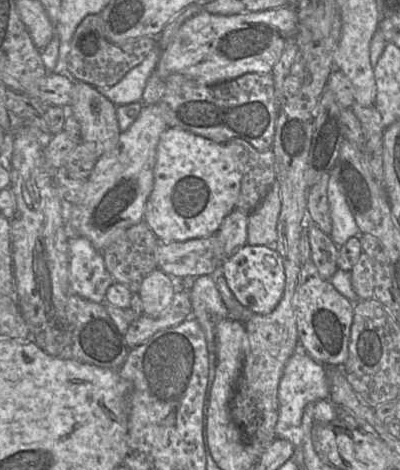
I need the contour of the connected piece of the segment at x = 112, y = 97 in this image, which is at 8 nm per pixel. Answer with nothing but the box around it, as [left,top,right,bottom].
[95,41,164,106]

